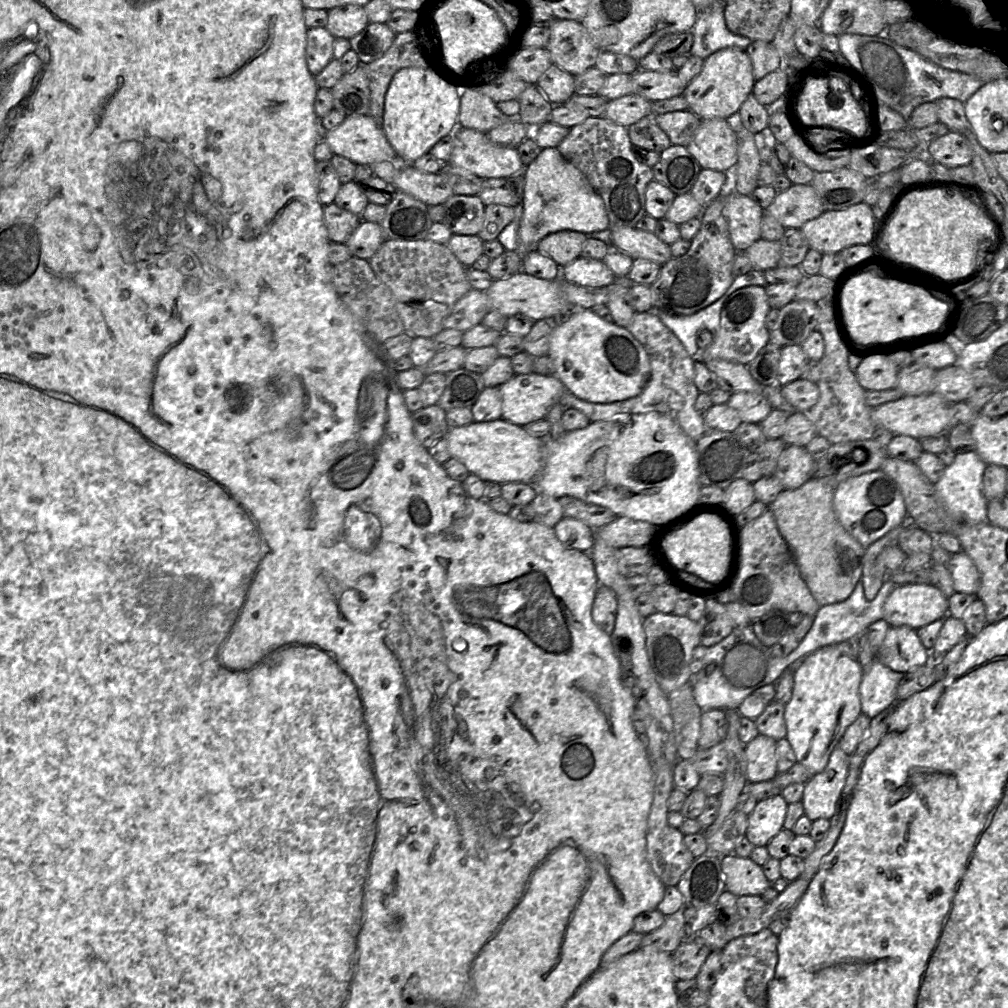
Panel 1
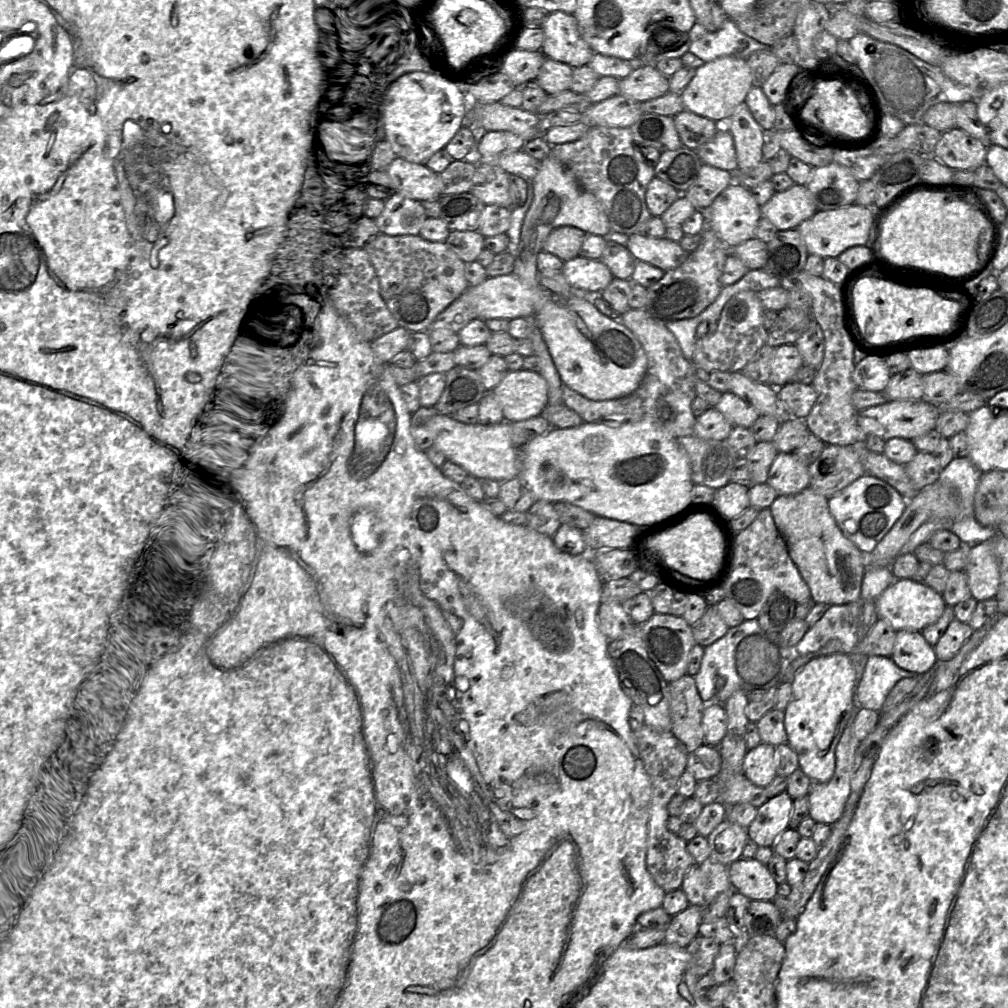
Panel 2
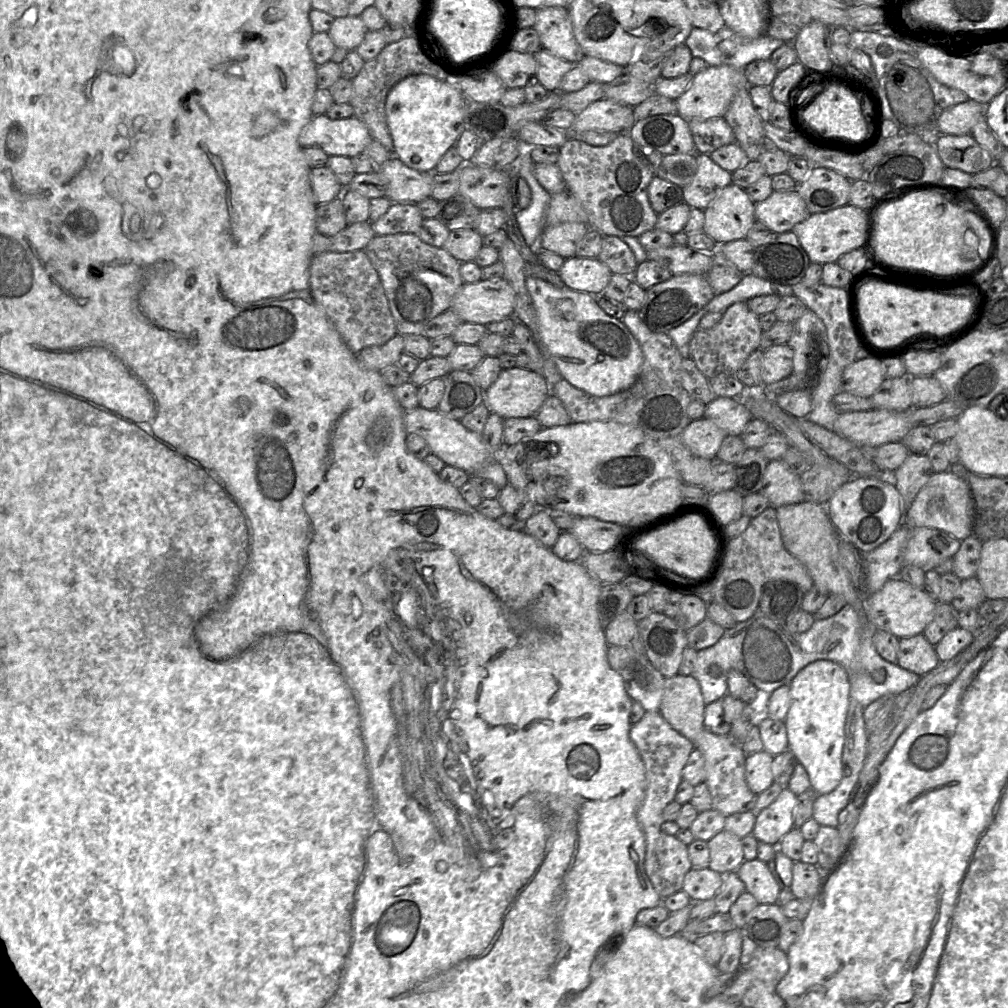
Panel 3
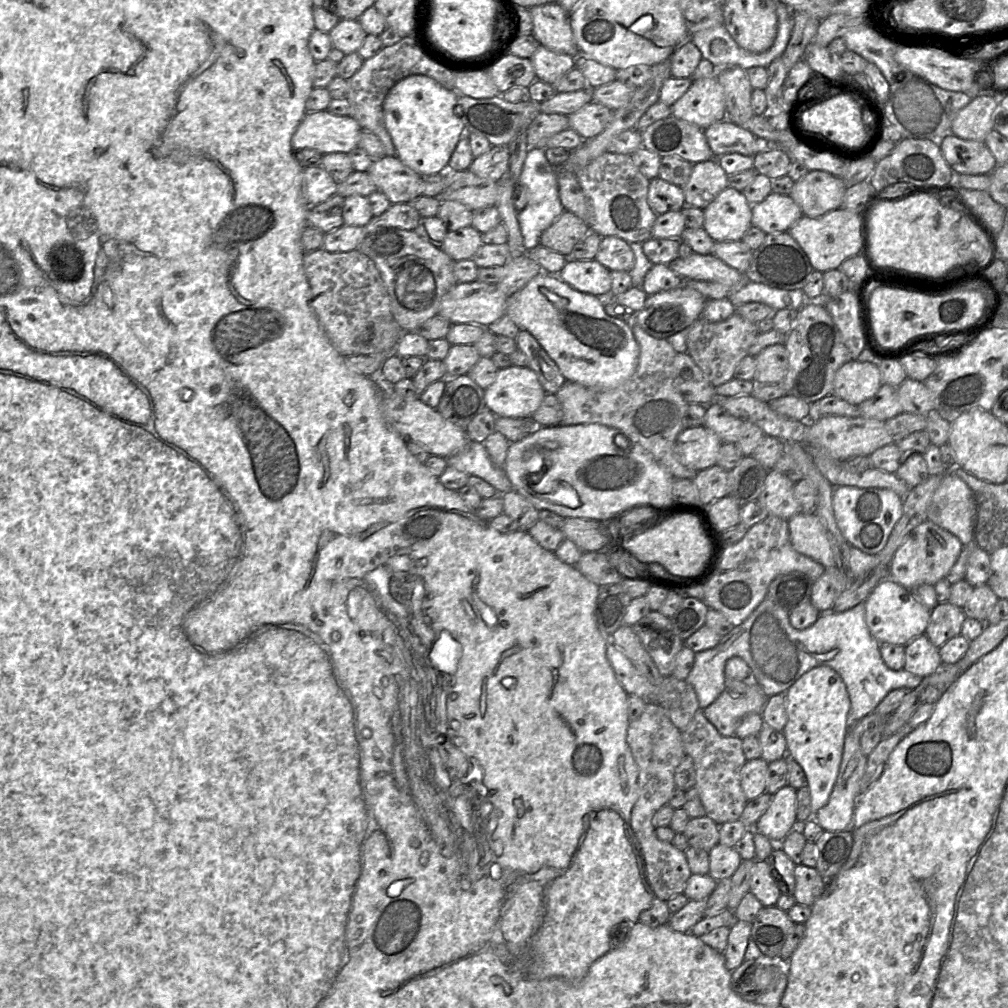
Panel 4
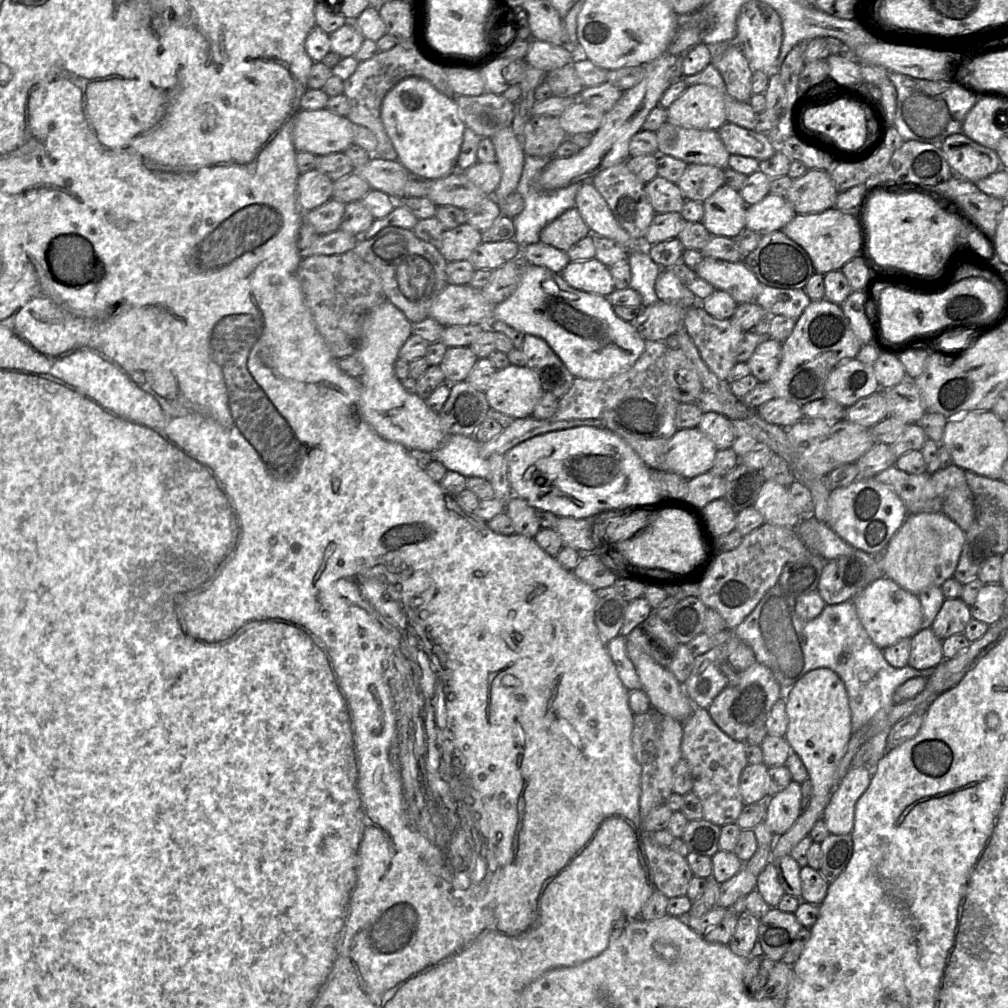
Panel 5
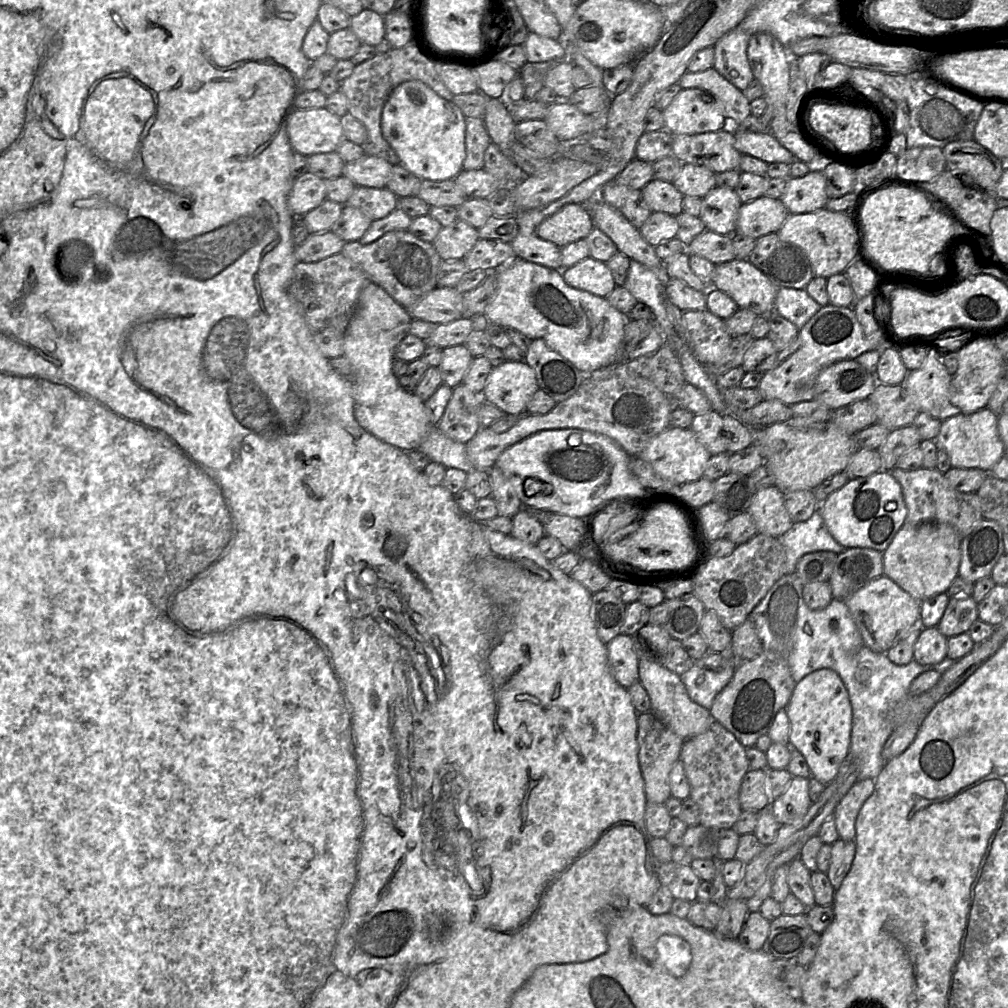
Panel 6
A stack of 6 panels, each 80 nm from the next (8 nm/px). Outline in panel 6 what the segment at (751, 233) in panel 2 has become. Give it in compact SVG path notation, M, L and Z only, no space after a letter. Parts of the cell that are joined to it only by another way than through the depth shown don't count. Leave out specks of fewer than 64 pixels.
M716 186L702 198L700 218L706 229L732 235L736 231L741 205L735 189Z

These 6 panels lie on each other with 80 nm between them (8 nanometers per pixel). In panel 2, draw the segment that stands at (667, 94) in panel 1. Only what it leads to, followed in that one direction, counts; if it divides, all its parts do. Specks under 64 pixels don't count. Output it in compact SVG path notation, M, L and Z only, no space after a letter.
M636 65L628 77L619 81L619 94L639 103L660 97L667 92L669 78L651 65Z

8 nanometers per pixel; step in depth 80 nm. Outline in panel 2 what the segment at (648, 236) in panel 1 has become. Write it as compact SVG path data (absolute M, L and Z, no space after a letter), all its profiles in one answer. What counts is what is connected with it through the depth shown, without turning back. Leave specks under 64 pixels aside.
M640 233L629 235L626 247L637 261L647 262L664 271L677 268L690 254L679 242L666 237L647 237Z

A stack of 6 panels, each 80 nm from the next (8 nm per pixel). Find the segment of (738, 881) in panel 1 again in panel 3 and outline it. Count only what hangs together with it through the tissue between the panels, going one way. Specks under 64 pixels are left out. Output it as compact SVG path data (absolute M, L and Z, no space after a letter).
M755 858L745 860L735 871L759 904L777 903L781 890L768 864Z

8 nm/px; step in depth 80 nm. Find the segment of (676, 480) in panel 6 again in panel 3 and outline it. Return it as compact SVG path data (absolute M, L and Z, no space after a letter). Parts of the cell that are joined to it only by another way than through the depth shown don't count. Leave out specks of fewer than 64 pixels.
M710 419L691 421L682 434L683 444L698 457L715 461L727 434Z

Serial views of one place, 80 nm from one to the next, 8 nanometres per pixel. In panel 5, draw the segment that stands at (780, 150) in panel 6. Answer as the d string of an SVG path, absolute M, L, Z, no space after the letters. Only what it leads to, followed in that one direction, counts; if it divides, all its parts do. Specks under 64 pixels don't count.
M728 121L719 128L718 134L730 154L753 157L761 161L772 157L779 150L766 133L749 130Z

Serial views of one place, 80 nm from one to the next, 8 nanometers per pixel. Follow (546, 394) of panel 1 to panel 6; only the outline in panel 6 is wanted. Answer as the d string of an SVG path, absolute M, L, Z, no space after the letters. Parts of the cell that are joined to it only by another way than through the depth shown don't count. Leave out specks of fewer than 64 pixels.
M506 360L492 368L482 397L506 414L523 415L538 389L535 372L525 360Z

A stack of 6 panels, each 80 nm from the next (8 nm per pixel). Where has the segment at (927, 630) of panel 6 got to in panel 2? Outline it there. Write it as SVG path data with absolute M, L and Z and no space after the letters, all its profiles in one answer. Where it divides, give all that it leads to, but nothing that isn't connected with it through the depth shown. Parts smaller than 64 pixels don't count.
M919 631L896 632L891 659L895 664L914 675L922 675L937 664L934 647Z

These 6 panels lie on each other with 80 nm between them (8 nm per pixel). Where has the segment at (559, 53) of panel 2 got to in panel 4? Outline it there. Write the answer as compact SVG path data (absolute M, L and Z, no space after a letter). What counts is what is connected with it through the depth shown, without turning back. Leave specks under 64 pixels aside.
M559 3L531 8L532 35L540 45L554 52L577 57L579 54L571 27L571 17Z

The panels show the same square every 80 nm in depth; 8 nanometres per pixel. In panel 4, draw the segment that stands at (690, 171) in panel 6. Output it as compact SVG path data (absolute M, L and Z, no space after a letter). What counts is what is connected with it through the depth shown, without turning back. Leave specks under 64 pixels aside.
M712 158L693 164L689 180L681 187L686 205L704 209L728 187L728 174Z

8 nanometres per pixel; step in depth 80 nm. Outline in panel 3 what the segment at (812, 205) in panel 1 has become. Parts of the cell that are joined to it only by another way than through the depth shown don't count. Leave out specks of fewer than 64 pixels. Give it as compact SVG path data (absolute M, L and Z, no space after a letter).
M797 188L792 190L773 190L763 201L755 203L754 214L774 233L791 231L793 227L804 221L810 212Z

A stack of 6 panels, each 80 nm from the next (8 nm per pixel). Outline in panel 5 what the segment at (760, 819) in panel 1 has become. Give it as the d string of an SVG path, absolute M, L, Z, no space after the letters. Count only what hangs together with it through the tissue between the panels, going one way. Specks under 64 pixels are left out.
M792 780L784 790L767 799L763 821L778 837L795 824L802 812L801 784Z

